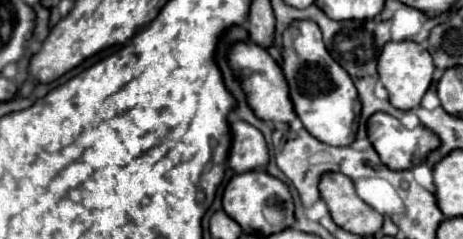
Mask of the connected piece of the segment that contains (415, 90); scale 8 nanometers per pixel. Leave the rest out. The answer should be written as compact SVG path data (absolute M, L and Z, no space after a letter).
M410 40L388 42L378 58L380 82L390 94L390 104L400 110L412 110L420 106L420 100L432 82L432 74L434 74L432 56L418 42L410 42Z

